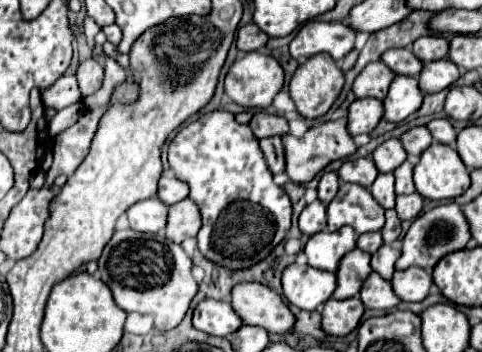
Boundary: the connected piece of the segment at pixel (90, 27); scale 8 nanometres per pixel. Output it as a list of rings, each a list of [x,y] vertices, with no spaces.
[[[85,16],[85,20],[83,20],[83,34],[87,36],[87,42],[89,42],[89,46],[93,48],[95,46],[95,42],[93,42],[93,38],[95,38],[95,34],[99,32],[99,26],[89,18],[89,16]]]

